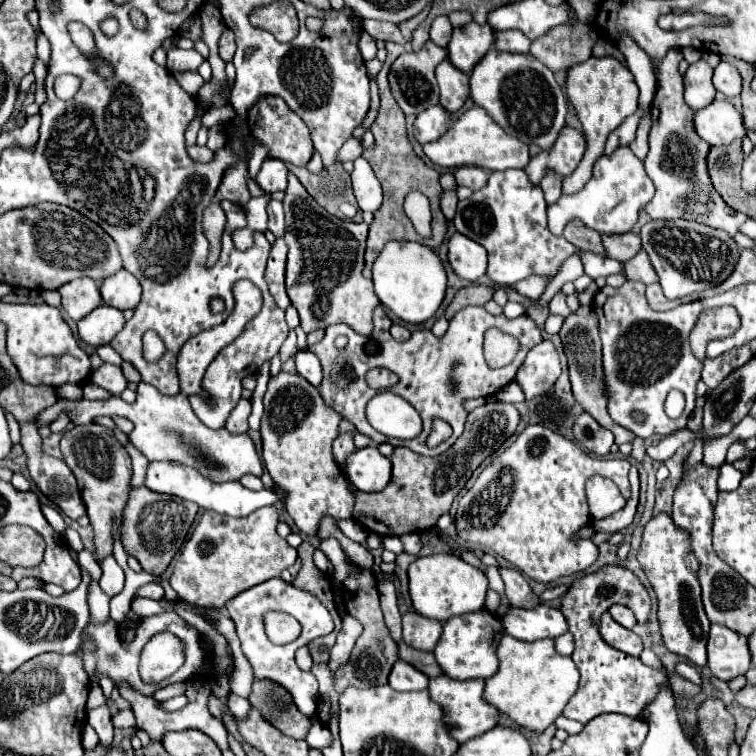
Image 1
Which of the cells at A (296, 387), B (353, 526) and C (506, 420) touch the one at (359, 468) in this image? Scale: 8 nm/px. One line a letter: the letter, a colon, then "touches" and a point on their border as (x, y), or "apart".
A: touches (349, 481)
B: apart
C: touches (385, 485)

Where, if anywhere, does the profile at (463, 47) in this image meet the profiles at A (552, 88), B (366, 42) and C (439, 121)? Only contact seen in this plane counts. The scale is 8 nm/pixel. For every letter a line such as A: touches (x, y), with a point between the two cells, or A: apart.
A: touches (480, 60)
B: apart
C: apart

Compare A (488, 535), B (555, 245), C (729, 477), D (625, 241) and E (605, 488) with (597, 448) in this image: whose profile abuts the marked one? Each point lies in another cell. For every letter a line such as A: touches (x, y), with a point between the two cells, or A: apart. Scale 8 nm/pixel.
A: touches (588, 451)
B: apart
C: apart
D: apart
E: apart

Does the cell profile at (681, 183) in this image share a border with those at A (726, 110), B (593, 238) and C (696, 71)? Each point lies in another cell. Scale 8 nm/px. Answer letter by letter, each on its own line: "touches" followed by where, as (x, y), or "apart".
A: touches (697, 133)
B: apart
C: touches (683, 96)

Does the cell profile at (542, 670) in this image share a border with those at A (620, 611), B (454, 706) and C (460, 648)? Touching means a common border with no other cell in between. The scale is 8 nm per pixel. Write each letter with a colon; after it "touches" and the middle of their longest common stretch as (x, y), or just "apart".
A: apart
B: touches (487, 701)
C: touches (497, 658)

